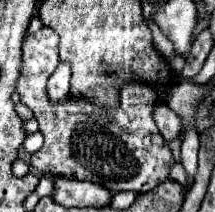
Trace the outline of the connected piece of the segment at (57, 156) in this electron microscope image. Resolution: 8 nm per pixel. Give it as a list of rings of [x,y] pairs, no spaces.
[[[41,28],[23,42],[23,66],[17,92],[23,104],[35,112],[39,132],[45,136],[43,146],[31,154],[29,164],[39,172],[101,184],[113,194],[123,190],[153,190],[159,182],[169,178],[169,166],[173,164],[171,150],[151,116],[151,104],[157,98],[153,88],[143,82],[123,82],[119,90],[119,104],[113,108],[95,106],[85,96],[73,94],[69,94],[63,102],[53,104],[45,86],[59,64],[57,40],[59,36],[53,28]]]

